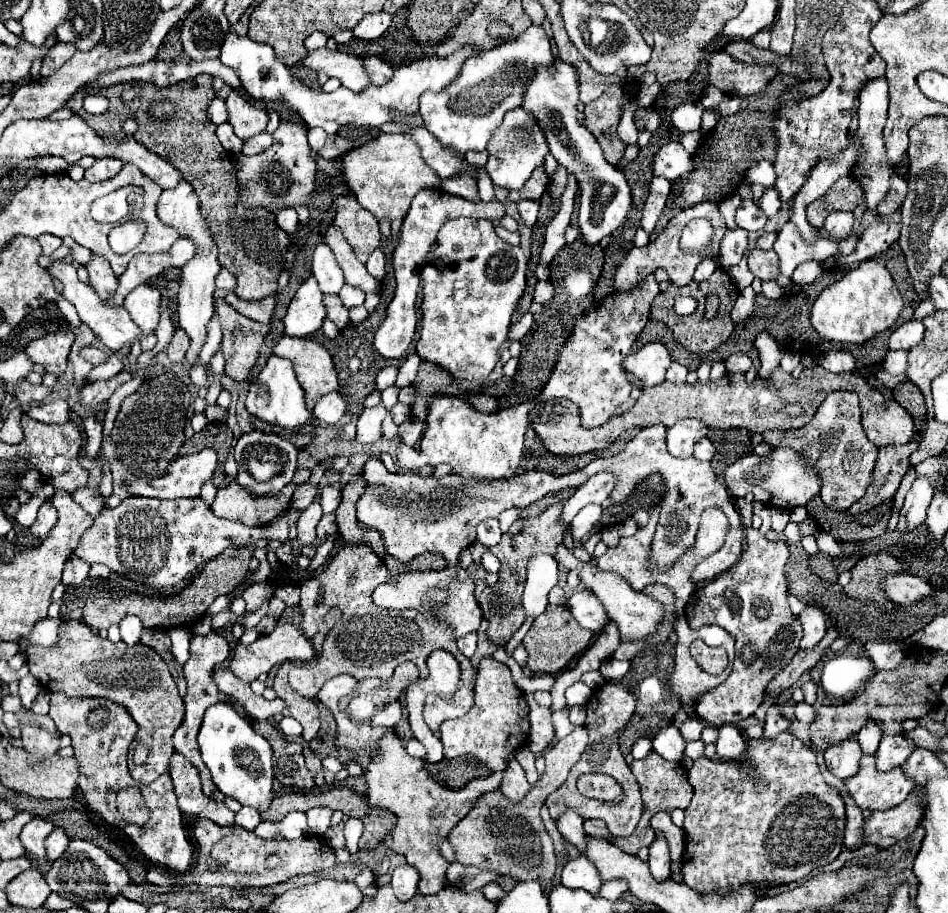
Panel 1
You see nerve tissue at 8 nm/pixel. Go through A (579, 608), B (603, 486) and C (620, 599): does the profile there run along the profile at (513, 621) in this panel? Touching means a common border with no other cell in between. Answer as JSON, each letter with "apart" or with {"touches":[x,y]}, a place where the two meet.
{"A":"apart","B":{"touches":[560,521]},"C":{"touches":[556,548]}}

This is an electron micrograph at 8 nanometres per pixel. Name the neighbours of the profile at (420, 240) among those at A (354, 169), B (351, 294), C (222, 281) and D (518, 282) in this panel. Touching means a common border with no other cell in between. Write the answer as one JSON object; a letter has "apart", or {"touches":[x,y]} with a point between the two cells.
{"A":{"touches":[414,197]},"B":"apart","C":"apart","D":{"touches":[457,218]}}

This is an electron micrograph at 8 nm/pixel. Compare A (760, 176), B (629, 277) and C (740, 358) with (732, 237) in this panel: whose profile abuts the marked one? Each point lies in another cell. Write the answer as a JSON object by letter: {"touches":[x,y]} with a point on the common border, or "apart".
{"A":"apart","B":{"touches":[720,242]},"C":"apart"}

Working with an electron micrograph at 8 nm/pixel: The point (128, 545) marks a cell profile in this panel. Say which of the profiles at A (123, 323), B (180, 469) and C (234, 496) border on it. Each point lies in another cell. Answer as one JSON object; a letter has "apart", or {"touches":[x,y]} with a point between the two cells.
{"A":"apart","B":{"touches":[164,498]},"C":{"touches":[231,520]}}

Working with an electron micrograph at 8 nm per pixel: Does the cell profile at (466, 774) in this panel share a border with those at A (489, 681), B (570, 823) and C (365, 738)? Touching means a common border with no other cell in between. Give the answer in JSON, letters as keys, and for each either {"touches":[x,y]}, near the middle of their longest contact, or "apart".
{"A":{"touches":[473,757]},"B":"apart","C":{"touches":[448,787]}}

